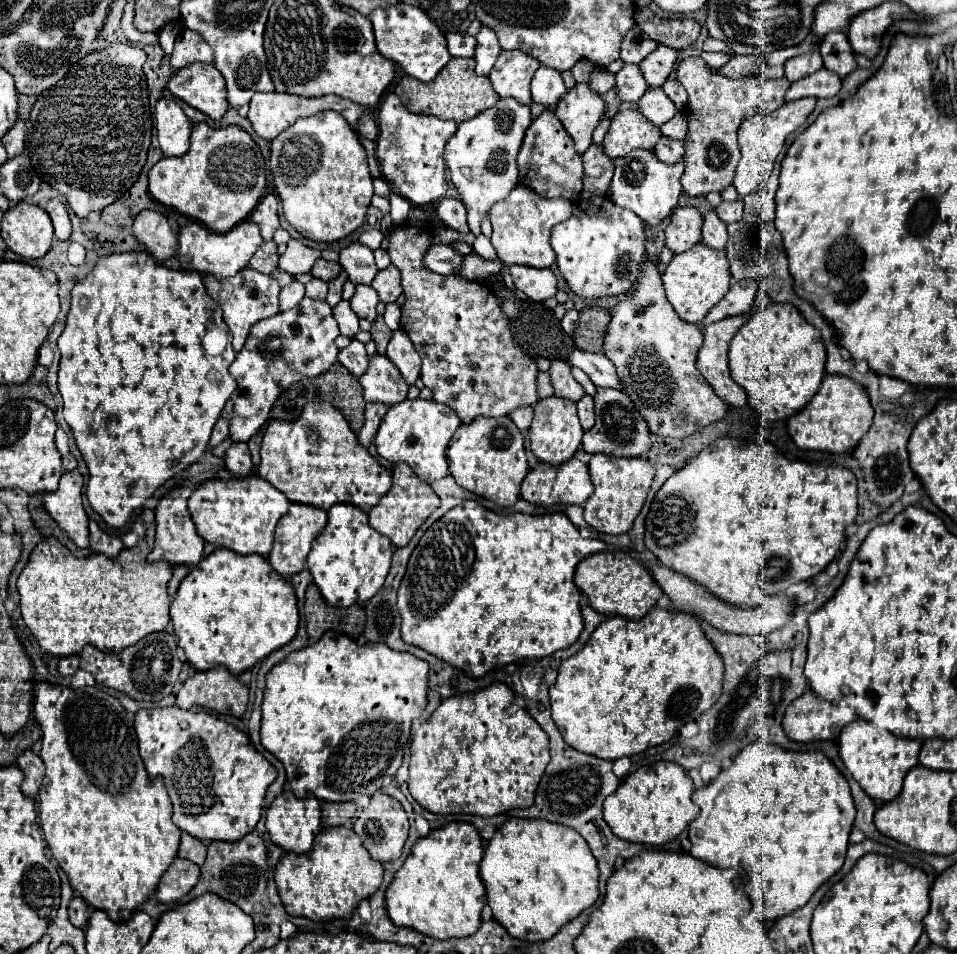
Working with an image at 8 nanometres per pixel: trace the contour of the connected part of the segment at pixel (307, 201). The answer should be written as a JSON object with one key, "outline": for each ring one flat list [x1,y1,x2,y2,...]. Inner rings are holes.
{"outline":[[329,110,329,112,307,116,303,120,297,120,285,132,281,132,271,142,269,168,273,174,277,196,281,198,281,204,283,204,283,214,303,238,313,240,313,242,331,244,331,242,337,242,349,236,365,222,365,214,367,214,367,208,373,196,373,180,367,168,365,150,359,138,351,130,347,120,339,116,339,112]]}

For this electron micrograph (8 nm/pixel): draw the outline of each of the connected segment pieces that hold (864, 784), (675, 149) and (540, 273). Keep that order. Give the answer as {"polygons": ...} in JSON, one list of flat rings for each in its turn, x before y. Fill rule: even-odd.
{"polygons":[[[853,720,851,724,847,724,847,728,843,728,837,746,845,768,851,772,857,784,867,792,867,796,877,802,891,802,893,798,899,796,905,774,913,766,917,766,921,742,895,738,891,736,891,732,881,730,871,722]],[[661,136,659,144,655,146,655,156,665,162,665,164,677,164,679,160,683,160,685,156,685,148,683,148,683,142,679,140,671,140,671,138,665,138]],[[511,266,509,274,517,290,527,294,527,298,533,302,545,302,557,294,557,280,549,268,537,270,531,266]]]}

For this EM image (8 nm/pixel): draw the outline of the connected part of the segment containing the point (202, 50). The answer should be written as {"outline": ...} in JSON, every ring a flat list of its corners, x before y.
{"outline":[[185,30,179,40,175,42,175,52,171,56,171,66,173,68,185,68,193,62,207,62,211,64,215,60,213,48,197,34,191,30]]}

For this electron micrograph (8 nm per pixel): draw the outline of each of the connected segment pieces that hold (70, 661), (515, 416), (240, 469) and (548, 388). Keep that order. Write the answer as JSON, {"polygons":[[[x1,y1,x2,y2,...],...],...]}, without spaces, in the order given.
{"polygons":[[[79,654,61,658,57,668,59,668,59,674,63,674,63,676,73,676,73,674,79,670]],[[531,406,517,408,515,412,511,412,511,420,515,422,515,426,517,426,521,432,529,430,529,426,531,426,531,420,533,420,533,408,531,408]],[[231,444,223,456,223,462,233,476,249,476,253,472,253,460,247,444]],[[539,372,537,386,539,386,539,398,551,398,551,396,555,394,553,384,551,384,551,376,549,376,549,372]]]}

